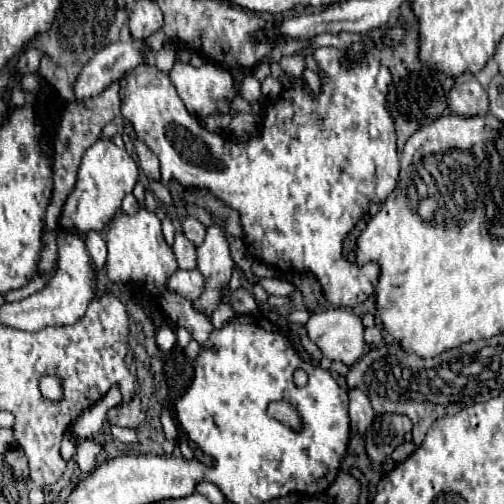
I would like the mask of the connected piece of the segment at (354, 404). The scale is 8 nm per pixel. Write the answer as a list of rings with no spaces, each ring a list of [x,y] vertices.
[[[359,389],[349,393],[349,417],[351,417],[351,429],[359,435],[365,435],[365,431],[373,423],[375,411],[373,411],[367,395],[361,393]]]

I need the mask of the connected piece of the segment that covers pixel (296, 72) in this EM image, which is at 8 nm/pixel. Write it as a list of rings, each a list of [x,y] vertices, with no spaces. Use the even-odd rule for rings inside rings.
[[[307,49],[305,53],[299,53],[299,55],[283,57],[283,59],[279,61],[281,69],[283,69],[287,75],[293,75],[293,77],[299,77],[299,79],[301,79],[301,75],[303,75],[303,69],[305,69],[305,63],[303,63],[303,59],[305,59],[305,55],[307,55],[307,53],[311,53],[311,49]]]

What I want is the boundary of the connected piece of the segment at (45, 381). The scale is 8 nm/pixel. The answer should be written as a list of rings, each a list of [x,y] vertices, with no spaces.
[[[43,377],[41,379],[41,393],[51,399],[51,401],[59,401],[63,397],[63,391],[61,391],[61,381],[57,377]]]

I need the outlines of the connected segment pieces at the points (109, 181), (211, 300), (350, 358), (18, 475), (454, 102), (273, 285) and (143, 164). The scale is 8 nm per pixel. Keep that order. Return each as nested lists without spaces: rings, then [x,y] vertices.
[[[97,139],[83,155],[75,189],[69,193],[59,225],[63,231],[75,231],[79,235],[87,235],[87,231],[101,231],[119,211],[125,195],[133,193],[133,185],[137,183],[139,167],[135,159],[121,147],[117,147],[109,139]]]
[[[219,225],[207,229],[205,241],[197,247],[197,269],[205,277],[205,289],[201,297],[193,301],[193,307],[211,317],[221,303],[221,287],[229,283],[233,271],[233,259],[229,255],[227,239]]]
[[[329,309],[313,313],[305,327],[309,339],[331,361],[353,365],[363,355],[363,323],[353,311]]]
[[[19,446],[15,447],[15,449],[11,449],[11,451],[7,451],[7,453],[3,455],[3,463],[13,471],[15,479],[23,479],[23,481],[29,479],[27,457],[25,457],[25,453]]]
[[[465,75],[463,79],[455,81],[447,103],[449,103],[449,109],[461,117],[485,115],[489,111],[487,91],[473,75]]]
[[[257,277],[257,283],[265,287],[265,291],[269,295],[291,295],[295,291],[295,287],[283,279],[263,279],[263,277]]]
[[[123,123],[123,131],[125,131],[125,133],[129,135],[129,139],[133,141],[133,147],[135,147],[135,153],[137,153],[137,163],[139,163],[141,171],[143,171],[147,177],[159,181],[159,179],[161,179],[161,175],[159,175],[159,161],[157,161],[157,157],[153,155],[153,151],[147,149],[147,145],[135,137],[135,131],[131,129],[131,125]]]

